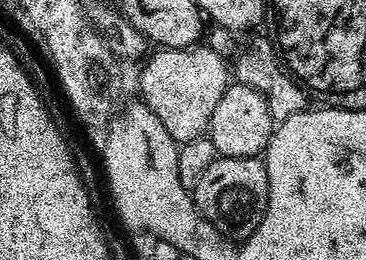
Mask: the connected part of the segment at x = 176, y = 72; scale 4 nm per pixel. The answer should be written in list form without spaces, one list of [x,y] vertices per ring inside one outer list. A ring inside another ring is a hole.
[[[200,43],[179,49],[157,48],[140,67],[143,104],[158,115],[162,127],[170,131],[173,139],[183,143],[205,136],[208,124],[212,122],[214,107],[218,107],[218,99],[222,99],[230,84],[229,62],[209,49],[207,44]]]

